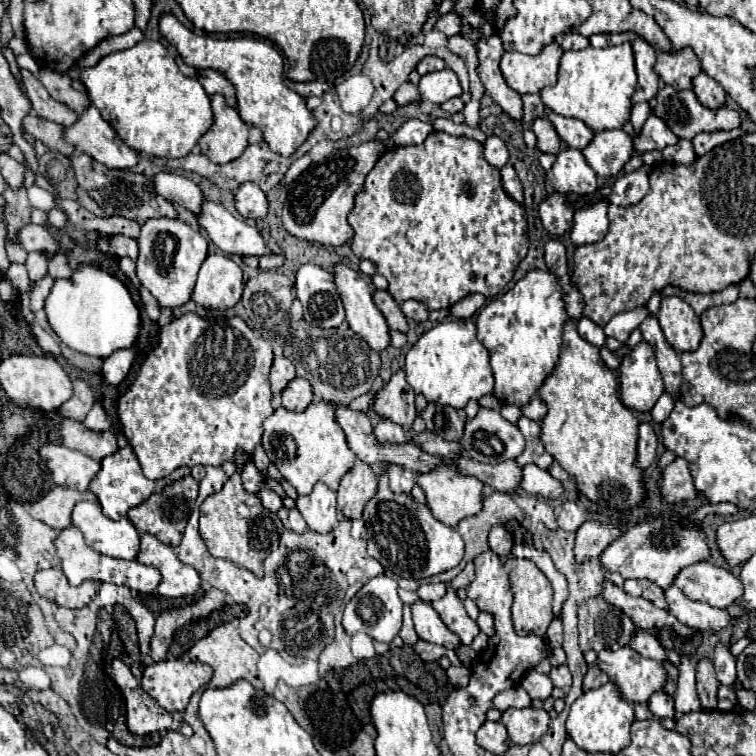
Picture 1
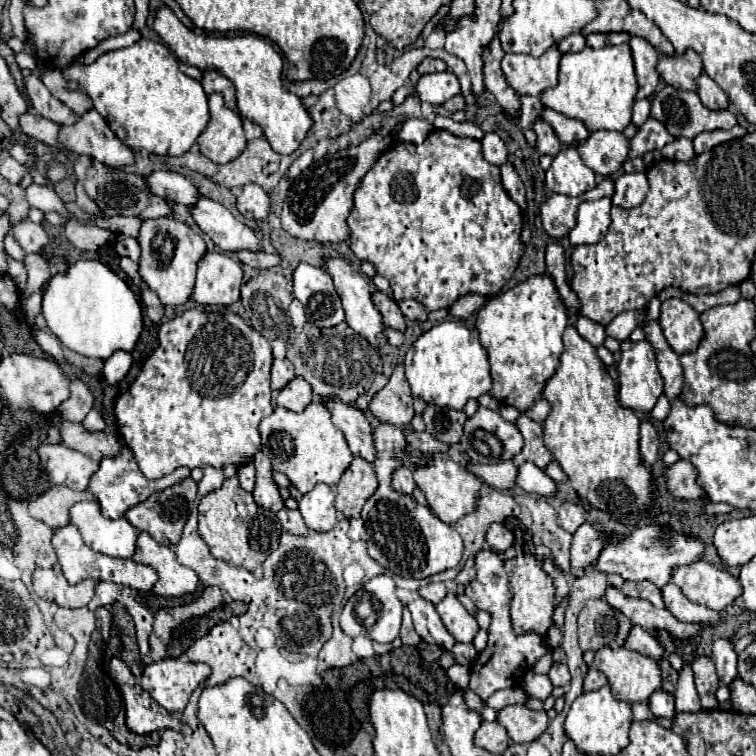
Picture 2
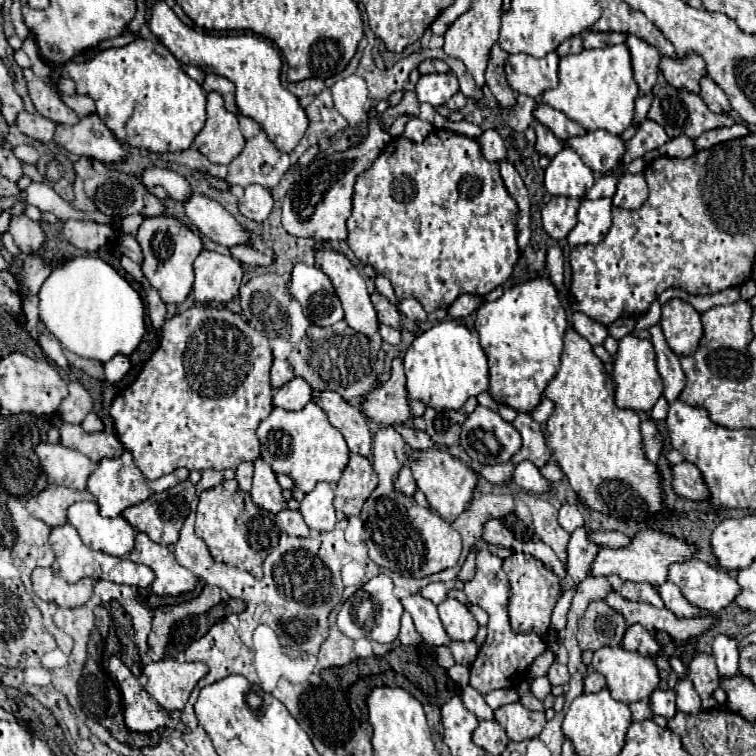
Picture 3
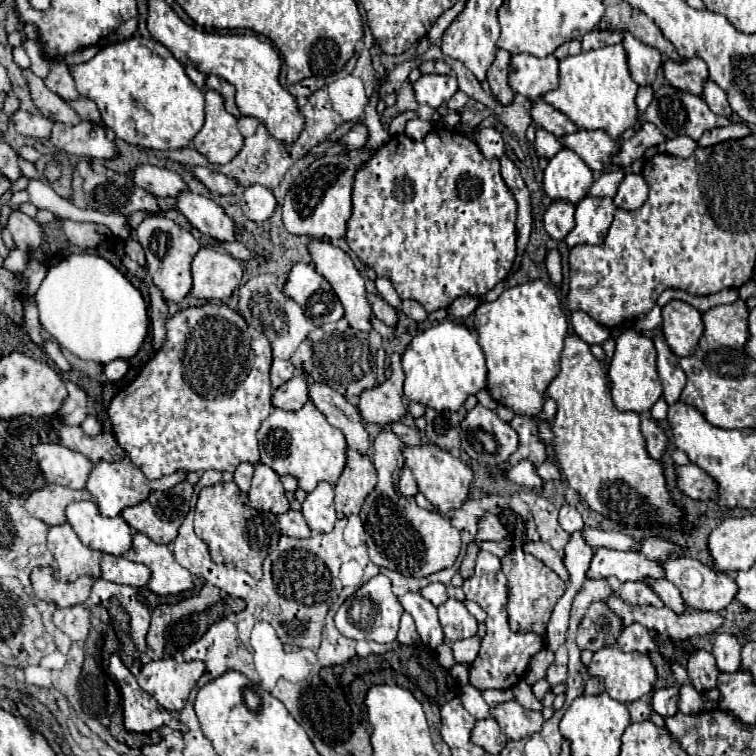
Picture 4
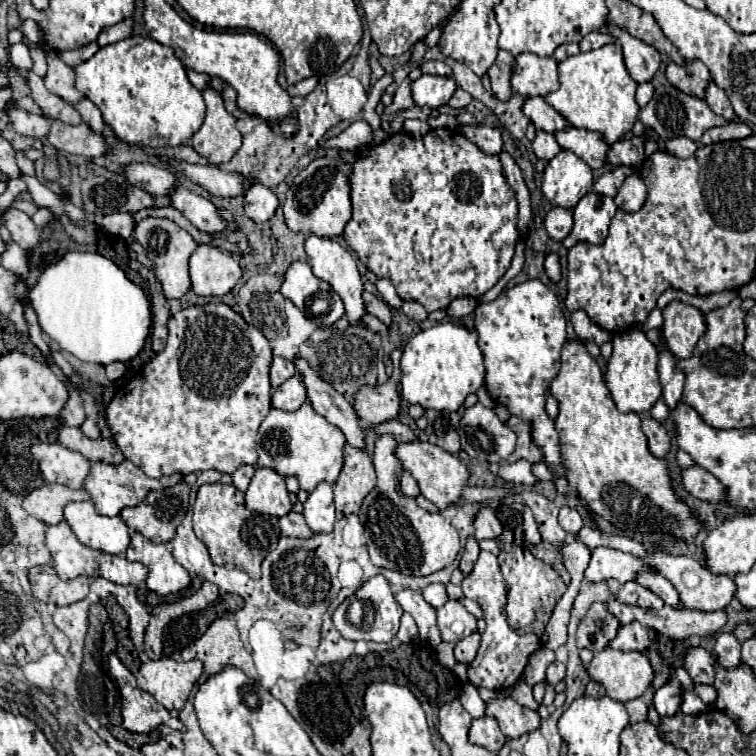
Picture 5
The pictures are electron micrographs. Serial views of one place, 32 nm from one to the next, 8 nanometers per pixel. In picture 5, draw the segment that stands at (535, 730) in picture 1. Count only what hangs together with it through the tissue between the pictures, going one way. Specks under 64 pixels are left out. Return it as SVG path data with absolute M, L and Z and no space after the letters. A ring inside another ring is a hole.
M504 698L504 700L490 700L486 704L486 714L496 718L500 724L500 730L508 738L520 738L526 732L540 728L540 714L528 708L522 708L516 700Z

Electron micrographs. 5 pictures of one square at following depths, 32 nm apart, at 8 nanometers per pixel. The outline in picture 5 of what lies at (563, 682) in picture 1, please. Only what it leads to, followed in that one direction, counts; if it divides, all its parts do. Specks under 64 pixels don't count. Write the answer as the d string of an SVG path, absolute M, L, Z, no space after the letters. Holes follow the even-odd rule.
M552 662L552 664L548 666L548 672L546 672L546 682L552 684L552 686L556 686L556 684L562 682L564 678L566 678L566 666L560 664L560 662Z

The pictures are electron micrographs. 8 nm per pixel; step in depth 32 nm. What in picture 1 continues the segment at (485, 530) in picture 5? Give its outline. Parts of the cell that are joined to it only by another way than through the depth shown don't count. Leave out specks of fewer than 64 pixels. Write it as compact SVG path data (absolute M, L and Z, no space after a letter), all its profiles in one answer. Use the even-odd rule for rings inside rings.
M494 526L488 536L490 550L498 556L510 556L512 552L512 534L504 526Z

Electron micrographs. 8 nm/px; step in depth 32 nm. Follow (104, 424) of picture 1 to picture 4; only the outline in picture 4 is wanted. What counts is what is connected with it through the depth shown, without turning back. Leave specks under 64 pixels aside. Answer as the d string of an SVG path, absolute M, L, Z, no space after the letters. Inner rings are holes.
M86 416L86 420L82 422L82 430L88 432L90 436L94 436L94 434L102 432L102 424L100 424L100 420L96 416Z

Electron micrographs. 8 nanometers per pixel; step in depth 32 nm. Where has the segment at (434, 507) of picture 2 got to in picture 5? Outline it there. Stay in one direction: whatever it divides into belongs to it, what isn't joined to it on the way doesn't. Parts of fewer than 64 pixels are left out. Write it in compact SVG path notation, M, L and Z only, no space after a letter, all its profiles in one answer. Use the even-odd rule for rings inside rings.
M412 442L412 444L400 444L398 450L396 450L396 456L400 456L402 460L402 466L406 470L412 472L412 476L416 478L418 486L420 486L420 492L432 502L436 504L440 510L446 510L448 506L454 506L460 502L462 498L462 492L468 484L468 478L470 478L470 472L468 468L456 458L452 456L450 452L430 444L430 442Z

